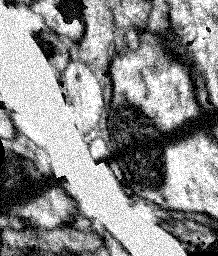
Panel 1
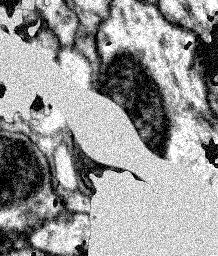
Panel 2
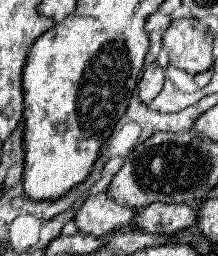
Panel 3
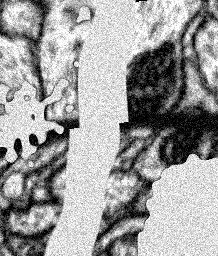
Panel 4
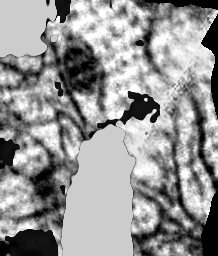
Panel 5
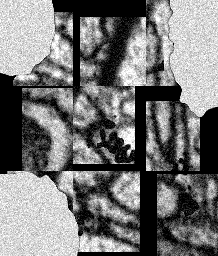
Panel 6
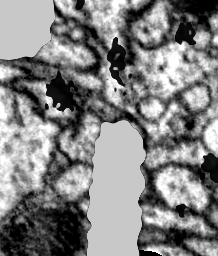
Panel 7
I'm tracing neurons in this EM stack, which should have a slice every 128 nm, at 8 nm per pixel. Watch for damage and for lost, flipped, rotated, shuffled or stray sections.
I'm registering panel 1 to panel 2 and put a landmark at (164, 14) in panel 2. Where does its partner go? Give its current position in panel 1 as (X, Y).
(176, 32)

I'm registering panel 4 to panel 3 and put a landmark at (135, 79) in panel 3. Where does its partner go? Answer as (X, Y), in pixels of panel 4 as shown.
(179, 105)

